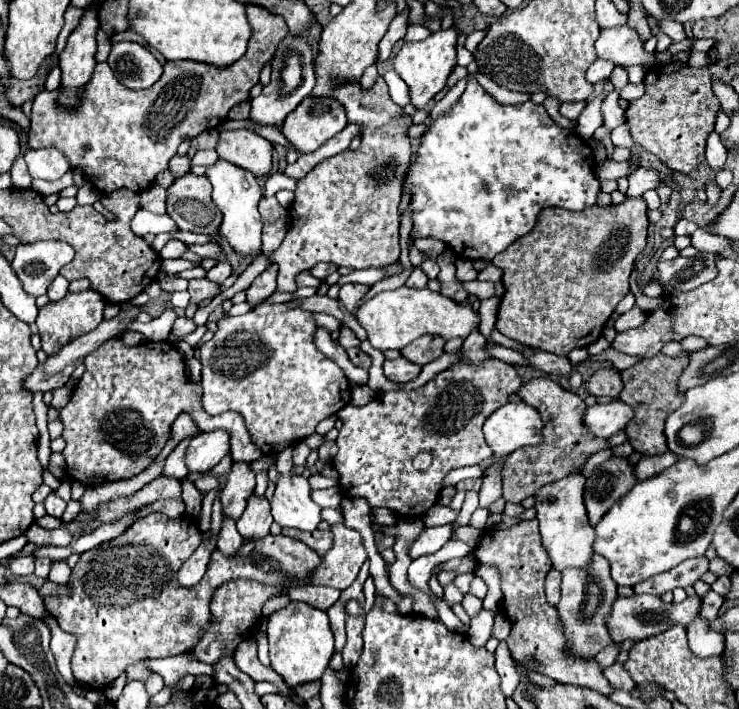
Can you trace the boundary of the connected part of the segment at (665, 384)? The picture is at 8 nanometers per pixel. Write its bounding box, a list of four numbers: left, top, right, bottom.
[619,354,689,456]

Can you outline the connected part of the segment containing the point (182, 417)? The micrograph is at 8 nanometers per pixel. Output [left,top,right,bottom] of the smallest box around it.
[154,413,199,462]

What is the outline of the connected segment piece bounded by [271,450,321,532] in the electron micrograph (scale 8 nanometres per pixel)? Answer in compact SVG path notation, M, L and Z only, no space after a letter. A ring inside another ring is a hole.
M285 450L279 456L275 468L279 472L277 488L271 500L271 514L275 522L307 532L315 530L321 522L321 508L311 500L311 486L307 478L291 472L291 450Z

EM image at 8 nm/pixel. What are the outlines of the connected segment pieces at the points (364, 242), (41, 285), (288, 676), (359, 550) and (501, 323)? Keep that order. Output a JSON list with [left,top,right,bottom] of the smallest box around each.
[[271,76,413,292],[11,242,73,296],[267,602,333,688],[309,524,367,590],[493,198,647,356]]

